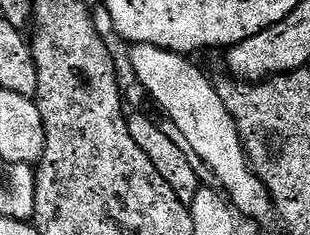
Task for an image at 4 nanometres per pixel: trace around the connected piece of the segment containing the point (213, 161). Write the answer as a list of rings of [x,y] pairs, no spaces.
[[[140,43],[134,44],[130,50],[134,78],[152,100],[155,98],[159,102],[159,107],[167,114],[164,116],[169,122],[181,129],[181,134],[189,140],[189,145],[193,145],[196,160],[209,168],[214,182],[225,192],[232,208],[240,216],[248,215],[251,219],[272,218],[271,195],[247,162],[239,130],[229,109],[225,109],[225,101],[221,101],[218,86],[214,82],[210,83],[206,73],[201,68],[194,67],[190,58]]]

